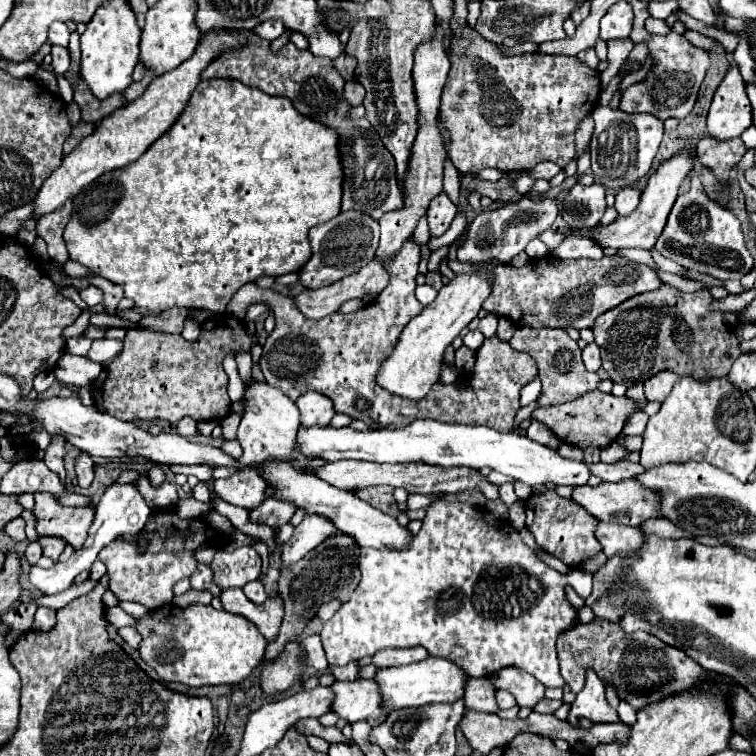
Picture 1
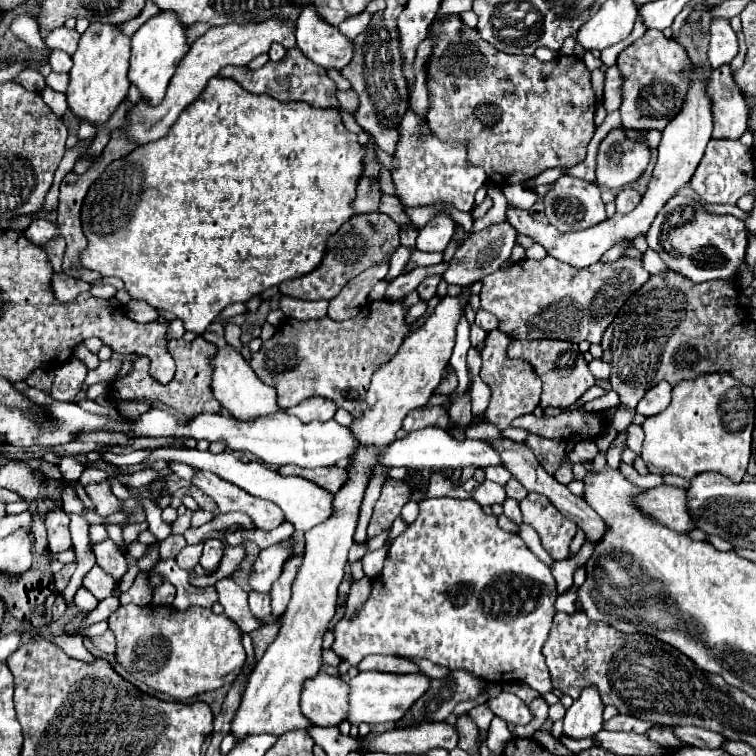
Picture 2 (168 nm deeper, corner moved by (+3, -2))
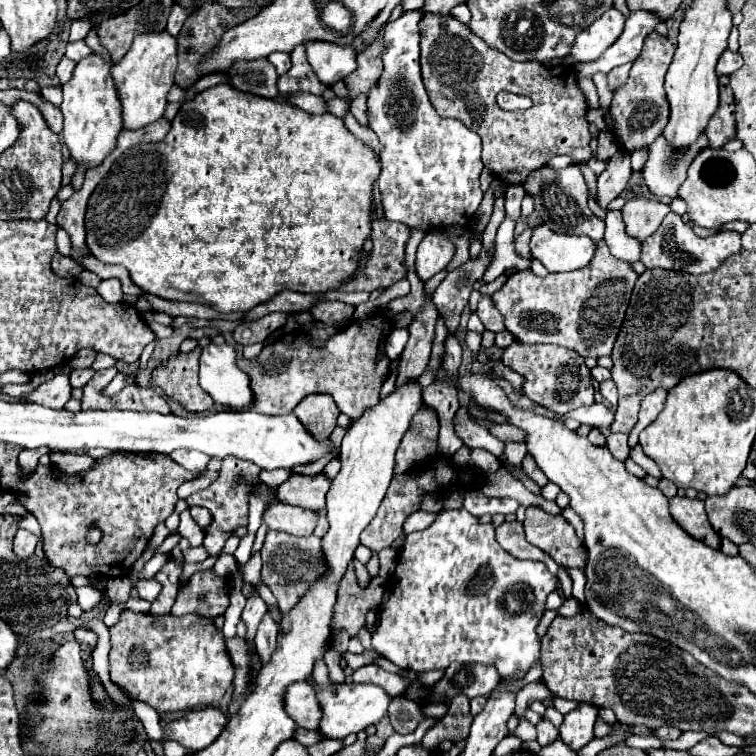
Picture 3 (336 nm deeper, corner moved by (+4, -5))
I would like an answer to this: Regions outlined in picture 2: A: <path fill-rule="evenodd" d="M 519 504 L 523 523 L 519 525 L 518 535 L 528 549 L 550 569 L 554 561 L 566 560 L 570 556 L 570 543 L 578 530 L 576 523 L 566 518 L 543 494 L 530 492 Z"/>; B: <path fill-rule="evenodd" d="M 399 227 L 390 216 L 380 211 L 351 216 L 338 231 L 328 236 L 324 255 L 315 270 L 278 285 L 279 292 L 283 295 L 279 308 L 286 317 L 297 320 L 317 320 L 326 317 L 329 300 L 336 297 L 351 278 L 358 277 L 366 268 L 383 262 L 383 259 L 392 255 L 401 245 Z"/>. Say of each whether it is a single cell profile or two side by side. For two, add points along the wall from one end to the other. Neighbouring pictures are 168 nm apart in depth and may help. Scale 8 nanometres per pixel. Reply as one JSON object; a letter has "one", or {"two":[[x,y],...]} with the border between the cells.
{"A":{"two":[[523,522],[527,523],[538,534],[541,546],[554,560]]},"B":{"two":[[283,295],[292,295],[301,299],[312,300],[325,298],[328,301]]}}

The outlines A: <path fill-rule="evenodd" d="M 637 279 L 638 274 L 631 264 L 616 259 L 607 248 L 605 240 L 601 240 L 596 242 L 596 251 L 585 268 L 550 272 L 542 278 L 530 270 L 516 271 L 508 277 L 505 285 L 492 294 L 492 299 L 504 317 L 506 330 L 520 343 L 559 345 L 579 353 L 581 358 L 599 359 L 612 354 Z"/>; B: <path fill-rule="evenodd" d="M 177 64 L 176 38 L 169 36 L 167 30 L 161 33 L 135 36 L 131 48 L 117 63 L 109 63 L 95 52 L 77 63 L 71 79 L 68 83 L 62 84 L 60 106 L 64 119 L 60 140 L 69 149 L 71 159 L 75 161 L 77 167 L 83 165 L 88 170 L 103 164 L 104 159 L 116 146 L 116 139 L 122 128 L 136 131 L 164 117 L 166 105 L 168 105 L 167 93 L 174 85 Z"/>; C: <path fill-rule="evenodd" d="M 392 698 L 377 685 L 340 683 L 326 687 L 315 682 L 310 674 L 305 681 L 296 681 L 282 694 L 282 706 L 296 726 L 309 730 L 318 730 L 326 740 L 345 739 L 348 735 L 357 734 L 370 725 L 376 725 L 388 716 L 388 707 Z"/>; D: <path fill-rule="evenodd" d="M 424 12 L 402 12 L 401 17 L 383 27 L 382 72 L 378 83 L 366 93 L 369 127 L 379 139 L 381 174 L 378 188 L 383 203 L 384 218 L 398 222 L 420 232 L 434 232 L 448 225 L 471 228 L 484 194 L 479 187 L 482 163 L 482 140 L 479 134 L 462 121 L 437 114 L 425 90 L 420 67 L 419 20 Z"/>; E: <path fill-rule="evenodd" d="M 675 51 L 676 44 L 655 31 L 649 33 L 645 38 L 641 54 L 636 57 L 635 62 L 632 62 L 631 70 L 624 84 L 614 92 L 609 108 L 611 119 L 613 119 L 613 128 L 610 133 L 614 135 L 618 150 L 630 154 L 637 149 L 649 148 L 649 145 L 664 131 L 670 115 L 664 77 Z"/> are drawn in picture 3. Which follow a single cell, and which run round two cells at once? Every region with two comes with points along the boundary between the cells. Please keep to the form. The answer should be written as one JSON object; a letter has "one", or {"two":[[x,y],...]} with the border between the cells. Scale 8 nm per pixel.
{"A":"one","B":{"two":[[113,63],[109,76],[120,103],[122,127]]},"C":{"two":[[306,679],[312,686],[320,709],[318,729]]},"D":"one","E":"one"}

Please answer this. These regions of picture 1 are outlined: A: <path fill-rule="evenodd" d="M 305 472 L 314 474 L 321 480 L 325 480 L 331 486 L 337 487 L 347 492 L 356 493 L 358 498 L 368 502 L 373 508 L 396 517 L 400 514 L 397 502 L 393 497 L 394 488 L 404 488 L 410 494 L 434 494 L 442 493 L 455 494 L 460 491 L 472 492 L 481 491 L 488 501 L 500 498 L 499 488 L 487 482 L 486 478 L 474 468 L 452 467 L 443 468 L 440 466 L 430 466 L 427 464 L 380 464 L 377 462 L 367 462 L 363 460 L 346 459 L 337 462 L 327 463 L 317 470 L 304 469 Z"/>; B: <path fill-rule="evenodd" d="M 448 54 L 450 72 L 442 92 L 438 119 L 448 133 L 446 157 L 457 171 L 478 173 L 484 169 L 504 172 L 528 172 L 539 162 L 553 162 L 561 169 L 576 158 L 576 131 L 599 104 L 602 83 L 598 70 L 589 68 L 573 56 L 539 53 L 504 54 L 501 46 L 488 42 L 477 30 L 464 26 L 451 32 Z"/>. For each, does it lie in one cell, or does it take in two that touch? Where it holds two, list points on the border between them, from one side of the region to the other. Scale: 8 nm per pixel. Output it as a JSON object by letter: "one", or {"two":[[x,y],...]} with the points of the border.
{"A":{"two":[[394,487],[387,484],[372,485],[358,489],[355,492]]},"B":"one"}

